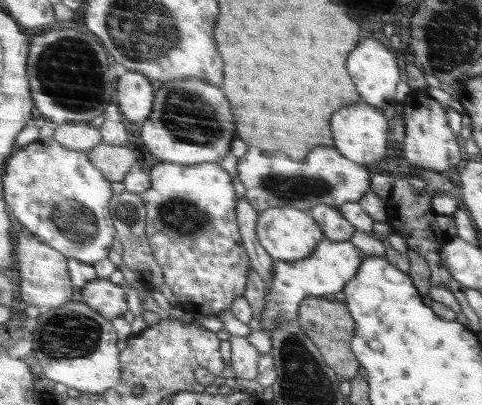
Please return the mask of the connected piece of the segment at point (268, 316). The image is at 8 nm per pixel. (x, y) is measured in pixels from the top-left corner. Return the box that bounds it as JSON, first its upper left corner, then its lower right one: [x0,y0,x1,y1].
[262,238,363,331]

